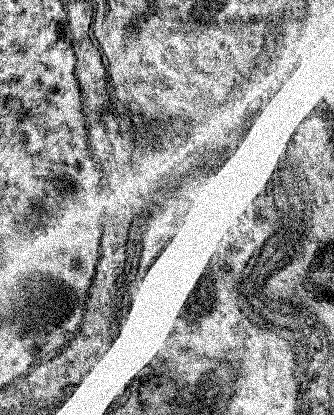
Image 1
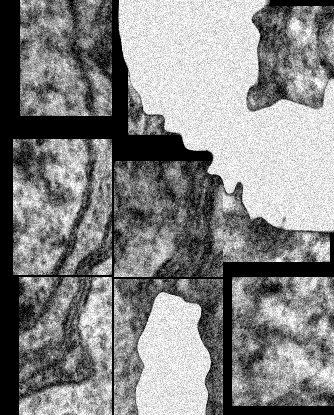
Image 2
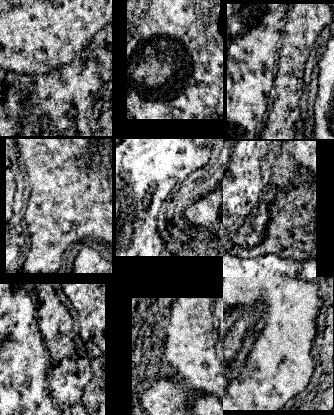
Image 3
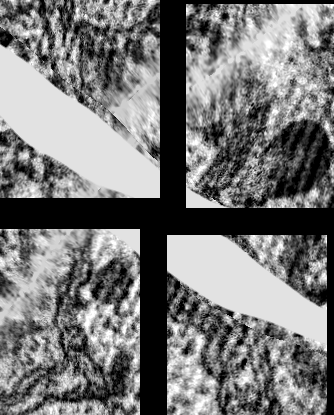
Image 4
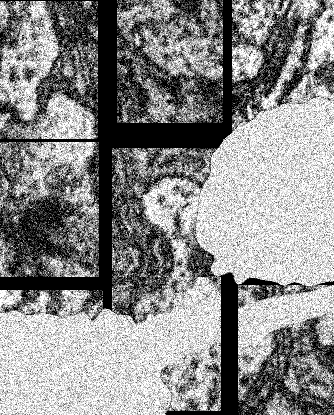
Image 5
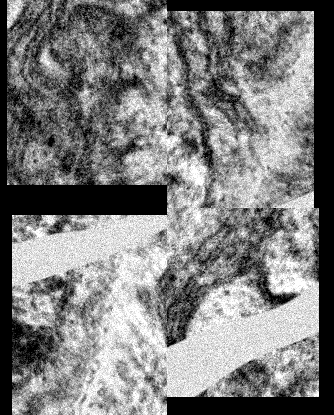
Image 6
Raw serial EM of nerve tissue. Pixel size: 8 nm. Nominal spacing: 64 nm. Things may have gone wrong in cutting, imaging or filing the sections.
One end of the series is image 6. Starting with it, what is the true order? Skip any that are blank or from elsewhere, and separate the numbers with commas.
6, 2, 5, 4, 1, 3

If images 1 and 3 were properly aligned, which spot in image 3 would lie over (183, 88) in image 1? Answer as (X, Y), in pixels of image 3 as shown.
(35, 52)

